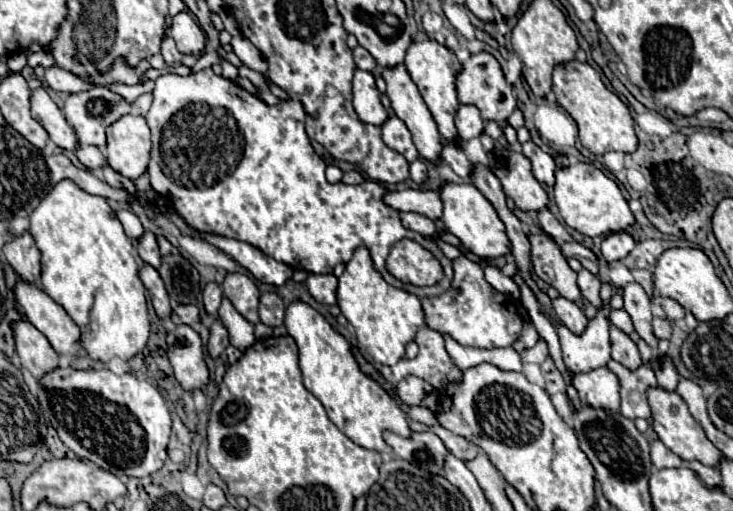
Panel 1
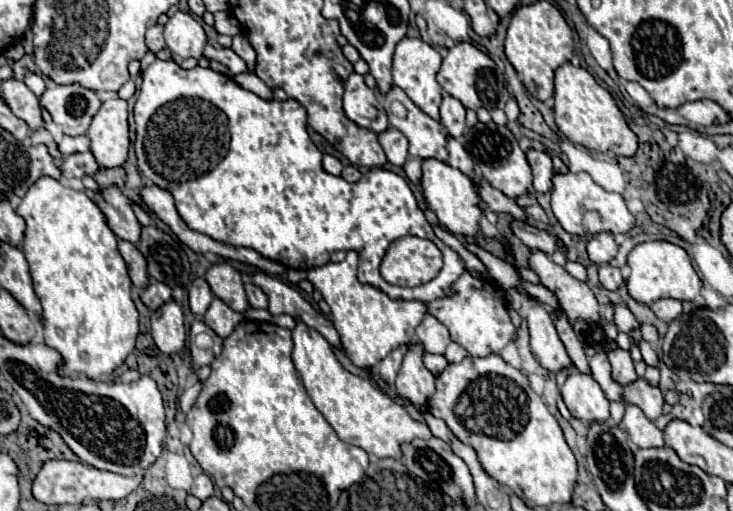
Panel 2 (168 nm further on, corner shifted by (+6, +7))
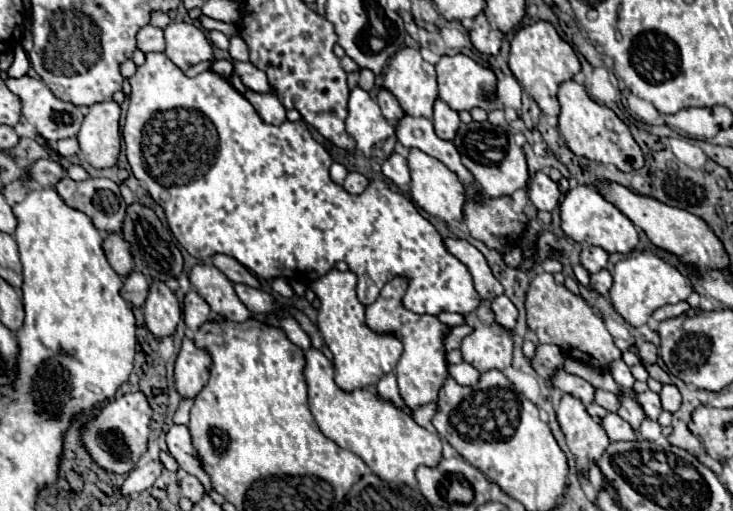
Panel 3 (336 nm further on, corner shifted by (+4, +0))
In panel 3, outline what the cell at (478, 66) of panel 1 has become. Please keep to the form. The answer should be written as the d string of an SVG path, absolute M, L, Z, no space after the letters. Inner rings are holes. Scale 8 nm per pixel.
M455 54L455 56L441 56L437 62L437 82L439 82L439 98L447 102L453 110L473 110L473 108L483 108L485 112L493 110L503 110L503 102L497 98L497 78L491 68L485 68L471 60L465 54Z

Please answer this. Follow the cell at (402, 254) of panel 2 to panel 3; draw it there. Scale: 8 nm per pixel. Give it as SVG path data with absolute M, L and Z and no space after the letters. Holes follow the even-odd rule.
M393 278L389 280L379 298L367 306L367 324L375 332L393 332L397 338L401 338L405 352L401 360L397 362L397 382L399 382L399 392L409 408L419 408L423 404L435 402L437 392L445 378L449 376L447 372L447 362L445 362L445 348L443 348L443 334L447 326L443 326L435 316L419 316L403 308L401 298L409 286L407 278Z

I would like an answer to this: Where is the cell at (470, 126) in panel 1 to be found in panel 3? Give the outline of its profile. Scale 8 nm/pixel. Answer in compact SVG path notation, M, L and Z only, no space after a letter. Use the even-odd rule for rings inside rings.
M437 100L435 102L433 124L435 124L435 132L437 132L439 138L453 140L455 134L457 134L459 124L461 124L461 120L459 120L459 114L455 110L449 110L449 106L445 106L445 102Z

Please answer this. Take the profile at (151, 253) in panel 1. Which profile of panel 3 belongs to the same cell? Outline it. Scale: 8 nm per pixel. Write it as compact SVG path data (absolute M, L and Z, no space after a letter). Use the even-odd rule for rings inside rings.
M63 178L55 190L71 208L85 212L103 234L121 232L127 204L113 180L89 178L85 182L75 182L71 178Z

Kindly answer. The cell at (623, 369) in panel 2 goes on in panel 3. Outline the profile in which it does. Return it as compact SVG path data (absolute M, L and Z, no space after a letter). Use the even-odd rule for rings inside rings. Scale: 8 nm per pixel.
M623 388L623 392L619 394L619 402L621 402L621 406L619 406L617 414L619 414L623 420L627 420L633 428L637 428L637 426L643 422L645 412L643 412L643 406L641 406L641 404L637 402L637 398L635 398L635 390L625 390L625 388Z

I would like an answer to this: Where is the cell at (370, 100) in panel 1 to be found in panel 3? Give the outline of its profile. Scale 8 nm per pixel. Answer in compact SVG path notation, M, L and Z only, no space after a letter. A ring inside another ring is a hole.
M359 86L349 94L347 132L355 138L357 148L367 158L387 158L397 142L395 128L385 122L377 102Z

